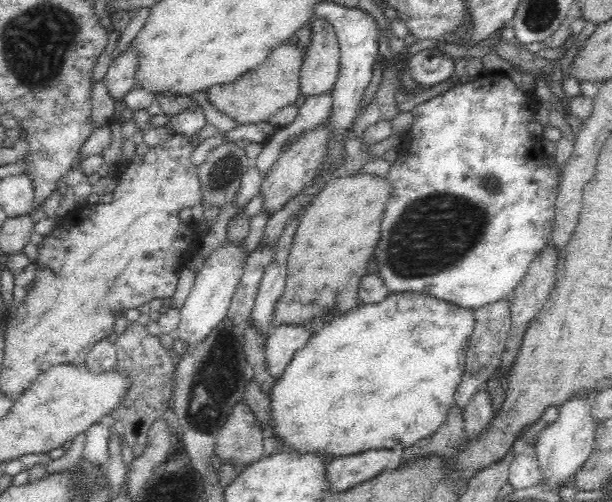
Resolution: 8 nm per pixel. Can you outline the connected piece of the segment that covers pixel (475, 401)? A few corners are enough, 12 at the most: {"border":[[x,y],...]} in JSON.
{"border":[[486,385],[473,394],[463,413],[465,439],[489,427],[491,397]]}

